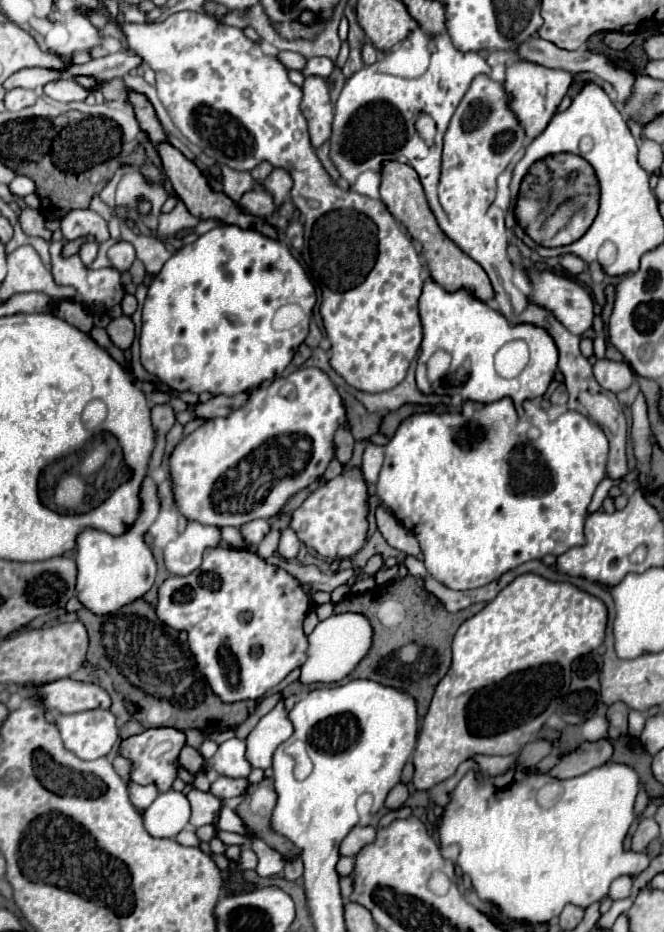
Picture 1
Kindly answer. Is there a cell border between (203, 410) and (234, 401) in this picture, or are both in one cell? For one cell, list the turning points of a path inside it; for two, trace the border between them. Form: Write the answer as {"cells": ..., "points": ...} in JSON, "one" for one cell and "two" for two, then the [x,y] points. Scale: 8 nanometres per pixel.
{"cells":"one","points":[[219,403]]}

